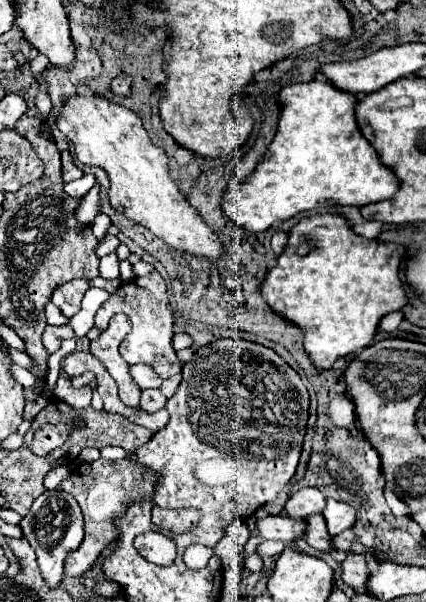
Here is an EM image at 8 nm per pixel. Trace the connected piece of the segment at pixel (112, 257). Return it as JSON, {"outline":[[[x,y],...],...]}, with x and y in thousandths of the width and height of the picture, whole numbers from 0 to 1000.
{"outline":[[[256,420],[256,424],[237,427],[237,460],[270,463],[279,457],[284,457],[284,450],[279,450],[279,427],[270,420]]]}

